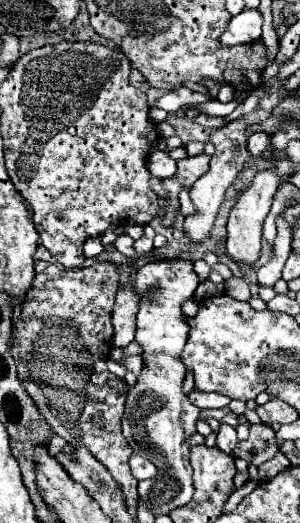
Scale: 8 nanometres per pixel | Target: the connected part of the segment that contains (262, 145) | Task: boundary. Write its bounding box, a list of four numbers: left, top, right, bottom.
[247,131,269,157]

